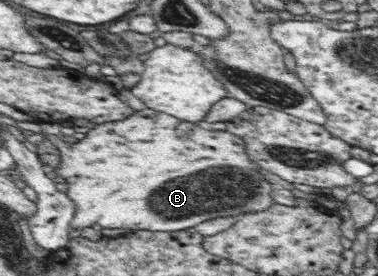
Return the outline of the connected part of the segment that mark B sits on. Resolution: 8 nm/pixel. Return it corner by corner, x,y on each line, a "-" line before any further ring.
146,108
119,121
92,125
86,136
74,144
63,142
60,137
61,134
45,135
59,148
61,165
54,172
65,178
67,197
75,206
71,231
93,228
94,225
107,229
165,233
193,230
199,223
217,217
238,217
245,213
267,211
273,203
271,194
276,186
257,172
259,167
246,155
245,141
227,130
211,130
202,123
181,121
166,113

